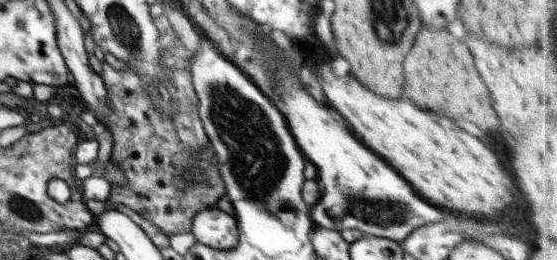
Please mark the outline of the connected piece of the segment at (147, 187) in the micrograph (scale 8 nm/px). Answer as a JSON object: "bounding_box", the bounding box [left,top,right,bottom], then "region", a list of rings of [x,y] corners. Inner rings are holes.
{"bounding_box":[101,61,226,238],"region":[[[106,61],[102,63],[102,71],[101,77],[107,89],[106,105],[109,109],[106,117],[111,122],[109,129],[113,135],[112,159],[119,165],[120,171],[124,173],[124,179],[126,179],[126,182],[120,186],[110,184],[111,194],[108,200],[122,203],[122,205],[137,211],[170,238],[179,233],[190,232],[194,214],[210,206],[217,207],[217,201],[226,194],[226,185],[220,176],[220,163],[211,144],[209,143],[207,147],[197,149],[197,151],[185,149],[185,146],[179,141],[172,122],[168,122],[168,131],[172,131],[171,136],[168,137],[169,133],[166,133],[162,121],[160,121],[158,108],[146,94],[140,72],[127,66],[123,70],[116,71],[110,67],[110,64],[106,64]]]}

